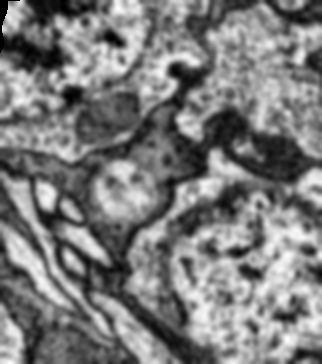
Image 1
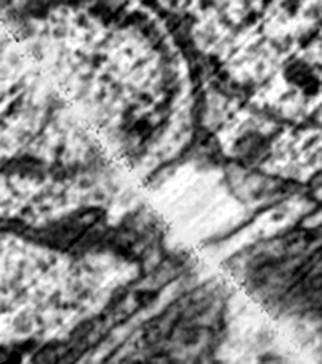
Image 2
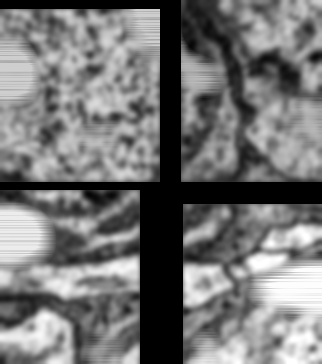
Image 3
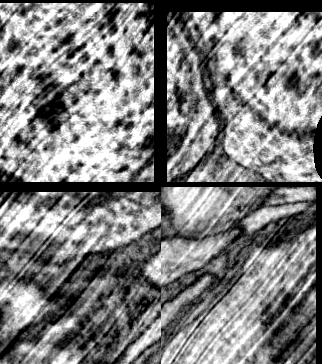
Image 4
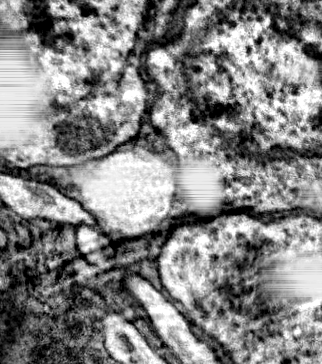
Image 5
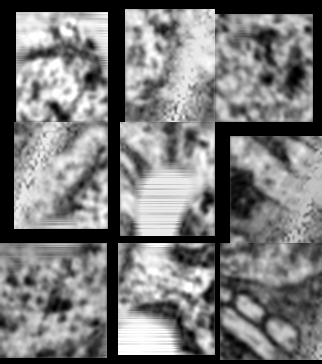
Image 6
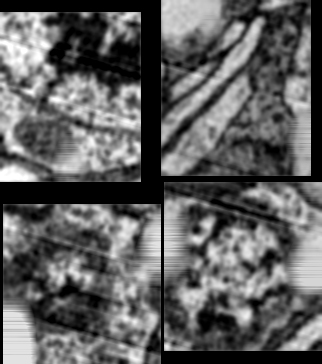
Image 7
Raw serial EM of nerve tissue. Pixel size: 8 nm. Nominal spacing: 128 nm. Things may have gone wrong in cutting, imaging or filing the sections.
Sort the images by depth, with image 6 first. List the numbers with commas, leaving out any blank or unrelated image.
6, 1, 7, 5, 2, 4, 3

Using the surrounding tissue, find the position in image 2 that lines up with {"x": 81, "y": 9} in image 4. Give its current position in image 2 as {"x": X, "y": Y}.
{"x": 87, "y": 14}

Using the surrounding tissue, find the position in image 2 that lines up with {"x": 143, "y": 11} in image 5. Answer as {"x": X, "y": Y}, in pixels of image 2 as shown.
{"x": 184, "y": 21}

